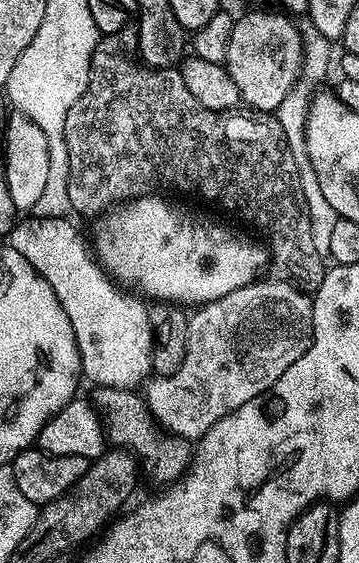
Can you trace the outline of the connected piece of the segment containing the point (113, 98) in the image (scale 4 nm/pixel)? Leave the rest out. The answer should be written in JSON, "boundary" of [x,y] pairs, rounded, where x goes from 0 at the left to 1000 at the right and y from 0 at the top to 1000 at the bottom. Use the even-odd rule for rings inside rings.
{"boundary":[[[376,44],[340,48],[331,55],[315,57],[312,62],[284,64],[265,83],[237,165],[226,165],[226,172],[214,172],[214,179],[203,179],[203,194],[192,194],[192,201],[181,208],[181,258],[192,272],[192,357],[198,359],[198,375],[220,382],[276,382],[287,375],[287,382],[340,362],[362,361],[370,353],[390,353],[396,346],[440,348],[446,343],[476,343],[465,339],[490,339],[499,346],[557,346],[560,352],[602,361],[616,373],[635,375],[638,380],[657,382],[666,389],[680,389],[699,403],[713,403],[735,417],[730,423],[749,440],[752,480],[766,480],[758,483],[774,494],[819,503],[825,510],[858,520],[875,520],[900,497],[905,460],[883,453],[880,437],[872,435],[864,371],[858,371],[850,348],[838,339],[838,314],[830,313],[827,291],[816,286],[816,275],[808,272],[783,222],[755,208],[713,208],[699,201],[666,204],[669,201],[655,197],[571,194],[571,187],[560,187],[560,179],[549,179],[549,172],[538,172],[538,165],[526,165],[526,158],[496,123],[423,123],[390,110],[382,103],[384,98],[387,52]]]}

